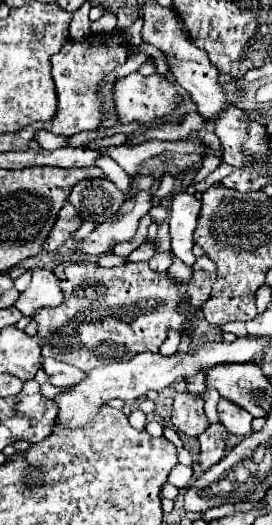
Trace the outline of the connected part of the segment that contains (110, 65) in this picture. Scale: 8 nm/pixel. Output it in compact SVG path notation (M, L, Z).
M90 34L86 40L68 42L64 48L52 56L52 78L56 82L58 94L58 112L56 120L48 120L48 124L38 124L42 130L62 136L74 136L82 130L94 130L102 122L102 102L96 96L96 84L110 74L116 66L124 64L130 52L130 44L122 34Z

